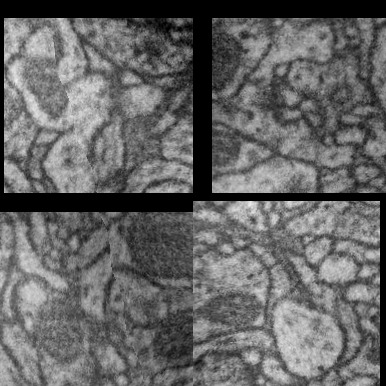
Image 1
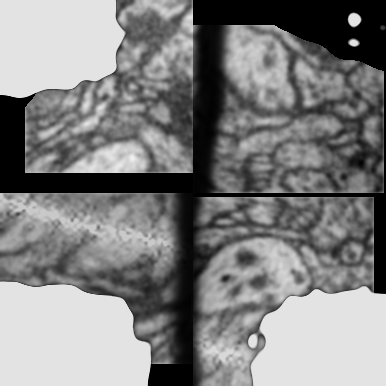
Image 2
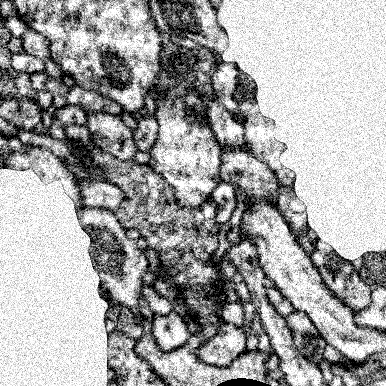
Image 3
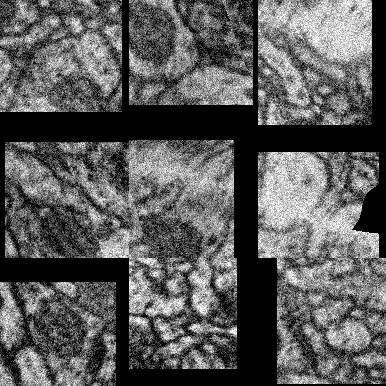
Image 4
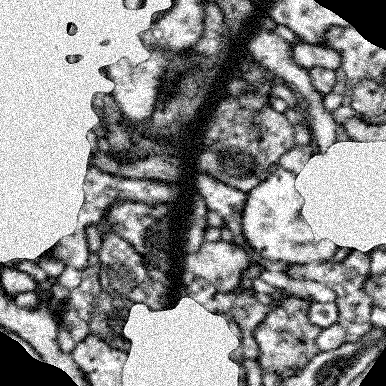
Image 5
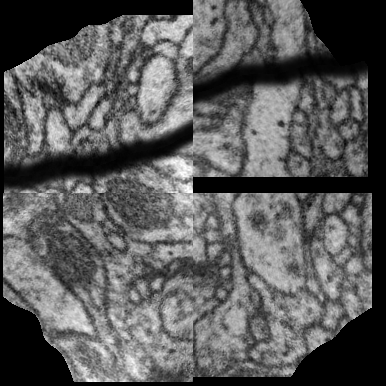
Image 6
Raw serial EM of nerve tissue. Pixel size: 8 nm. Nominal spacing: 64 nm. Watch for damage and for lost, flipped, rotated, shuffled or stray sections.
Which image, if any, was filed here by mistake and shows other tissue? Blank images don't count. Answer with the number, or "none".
3

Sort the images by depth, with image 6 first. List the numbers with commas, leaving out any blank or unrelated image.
6, 2, 5, 1, 4

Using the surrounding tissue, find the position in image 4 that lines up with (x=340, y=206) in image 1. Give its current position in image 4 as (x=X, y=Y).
(x=358, y=262)

